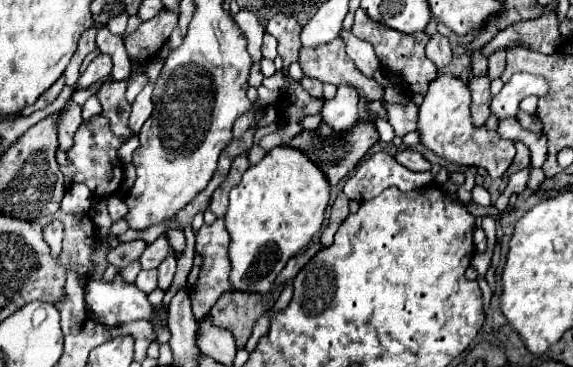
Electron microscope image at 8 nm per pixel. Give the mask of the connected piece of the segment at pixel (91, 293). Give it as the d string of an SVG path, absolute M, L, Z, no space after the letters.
M121 276L111 282L89 280L85 292L87 310L101 324L119 326L139 318L149 320L153 306L135 284L127 284Z

